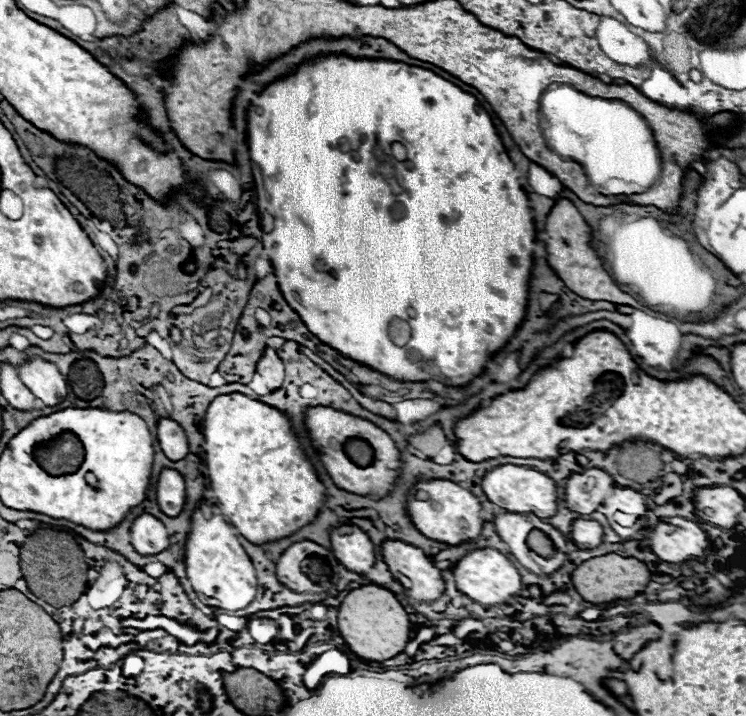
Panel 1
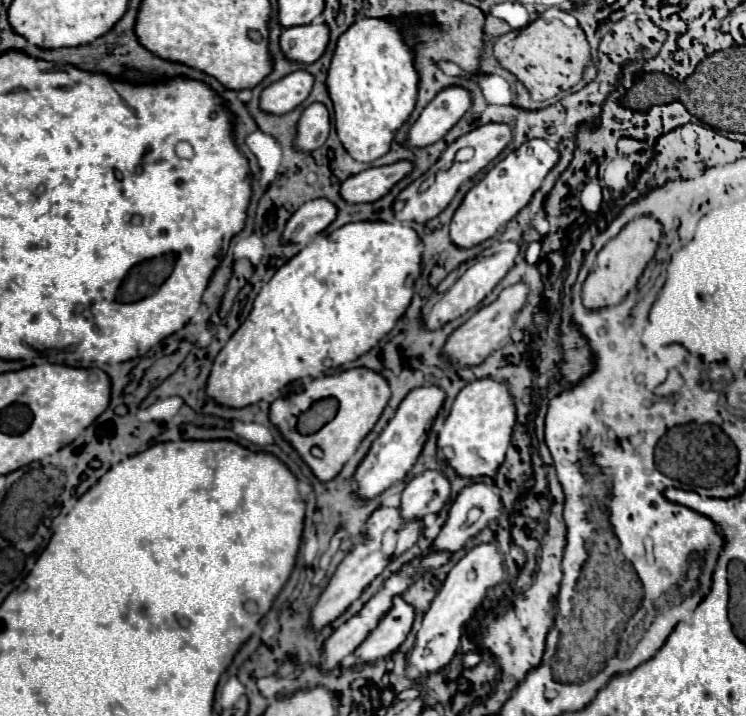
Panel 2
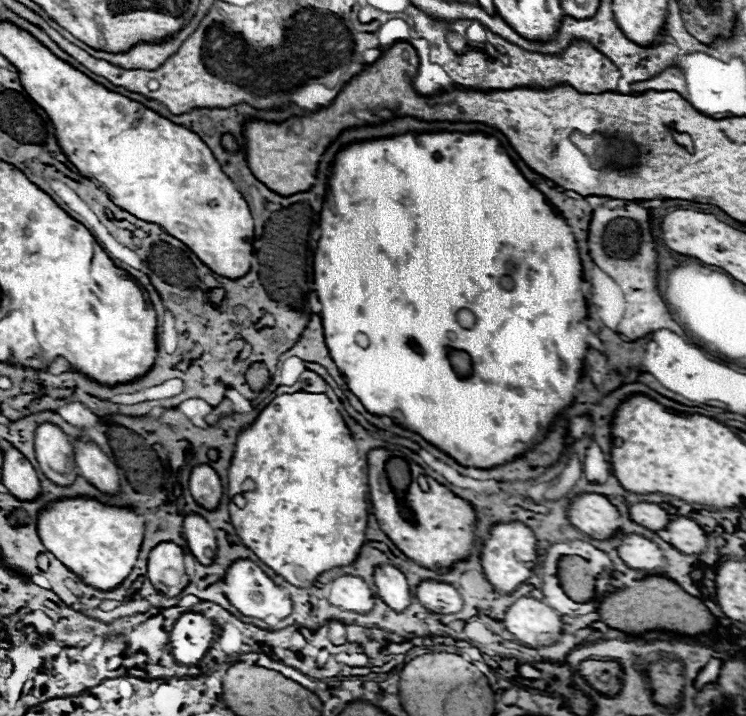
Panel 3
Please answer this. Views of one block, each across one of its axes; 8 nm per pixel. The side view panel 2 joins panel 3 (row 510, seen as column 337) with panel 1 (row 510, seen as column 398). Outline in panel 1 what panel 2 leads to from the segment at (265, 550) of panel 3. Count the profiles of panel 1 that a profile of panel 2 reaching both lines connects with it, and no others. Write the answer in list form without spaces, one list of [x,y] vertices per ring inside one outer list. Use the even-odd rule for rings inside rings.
[[[240,392],[216,396],[206,410],[204,438],[208,476],[220,510],[246,540],[254,544],[264,544],[284,536],[292,536],[318,514],[324,500],[324,486],[320,484],[312,464],[304,456],[288,418],[276,408],[260,400],[252,400]]]

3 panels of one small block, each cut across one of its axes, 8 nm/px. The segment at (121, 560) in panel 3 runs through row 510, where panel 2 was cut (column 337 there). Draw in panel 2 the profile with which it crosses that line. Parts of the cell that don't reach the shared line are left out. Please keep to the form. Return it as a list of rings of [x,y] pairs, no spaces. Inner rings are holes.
[[[364,18],[338,38],[326,88],[334,104],[338,138],[354,160],[374,162],[388,152],[394,132],[416,106],[416,84],[418,74],[412,64],[412,50],[404,44],[396,20]]]

